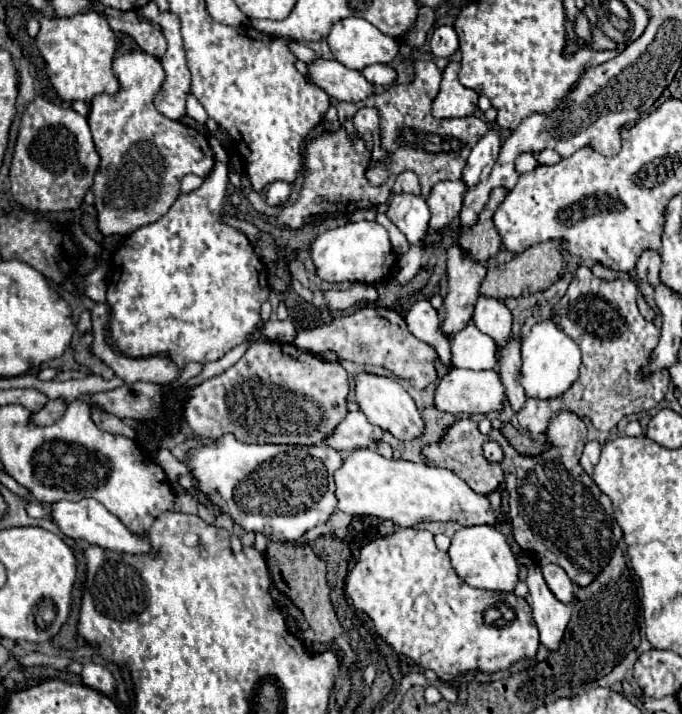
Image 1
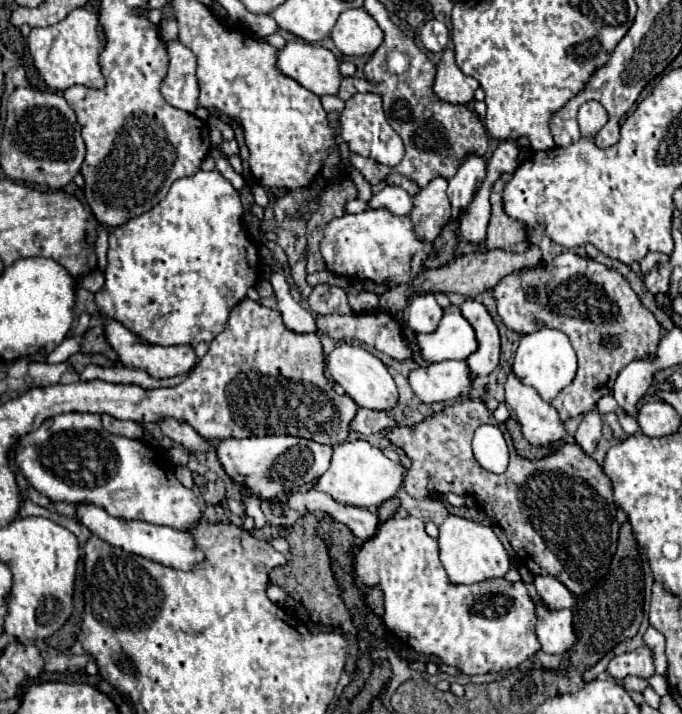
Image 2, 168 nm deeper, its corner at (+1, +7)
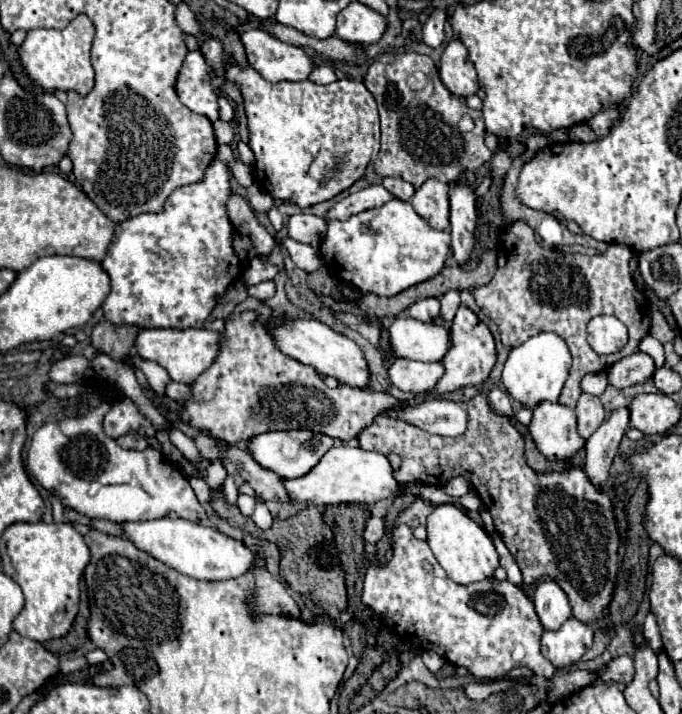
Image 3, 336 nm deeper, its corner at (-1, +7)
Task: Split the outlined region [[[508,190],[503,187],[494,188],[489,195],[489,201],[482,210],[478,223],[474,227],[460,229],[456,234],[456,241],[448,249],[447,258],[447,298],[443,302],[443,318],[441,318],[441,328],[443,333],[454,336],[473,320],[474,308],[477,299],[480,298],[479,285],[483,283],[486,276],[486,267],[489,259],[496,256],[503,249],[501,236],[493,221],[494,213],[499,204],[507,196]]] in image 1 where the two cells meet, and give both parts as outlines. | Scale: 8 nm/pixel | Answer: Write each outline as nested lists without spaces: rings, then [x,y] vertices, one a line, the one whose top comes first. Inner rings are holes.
[[[494,188],[478,218],[478,223],[474,227],[460,227],[457,231],[457,243],[467,251],[470,258],[477,260],[478,263],[488,264],[489,259],[503,249],[501,236],[495,227],[493,216],[507,193],[506,188]]]
[[[457,241],[448,249],[447,258],[447,298],[443,302],[443,318],[441,318],[441,328],[443,333],[454,336],[473,320],[474,308],[477,299],[480,298],[479,285],[483,283],[486,276],[487,264],[478,263],[477,260],[470,258],[467,251],[463,250]]]

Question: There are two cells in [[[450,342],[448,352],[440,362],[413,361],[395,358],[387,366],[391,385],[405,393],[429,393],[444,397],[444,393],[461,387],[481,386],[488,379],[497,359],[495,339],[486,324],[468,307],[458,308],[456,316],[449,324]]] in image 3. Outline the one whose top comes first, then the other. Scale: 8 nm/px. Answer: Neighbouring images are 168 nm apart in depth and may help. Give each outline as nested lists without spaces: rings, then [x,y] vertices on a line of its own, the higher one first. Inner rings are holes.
[[[468,307],[458,308],[456,316],[449,324],[450,342],[448,352],[439,363],[444,367],[444,376],[431,389],[432,395],[444,397],[444,393],[456,391],[461,387],[481,386],[488,379],[497,359],[495,339],[486,324]]]
[[[395,358],[387,366],[391,385],[405,393],[429,393],[436,382],[444,376],[444,367],[439,362],[413,361]]]

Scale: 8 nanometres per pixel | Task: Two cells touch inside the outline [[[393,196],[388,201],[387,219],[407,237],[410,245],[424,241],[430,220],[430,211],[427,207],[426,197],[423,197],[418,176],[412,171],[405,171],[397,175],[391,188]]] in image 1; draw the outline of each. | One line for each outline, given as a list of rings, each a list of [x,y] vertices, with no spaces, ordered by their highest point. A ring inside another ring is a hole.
[[[405,171],[398,174],[391,188],[391,192],[393,192],[393,195],[401,194],[403,192],[415,194],[415,196],[422,195],[418,176],[412,171]]]
[[[403,192],[388,201],[387,219],[407,237],[410,245],[424,241],[430,220],[426,197]]]

